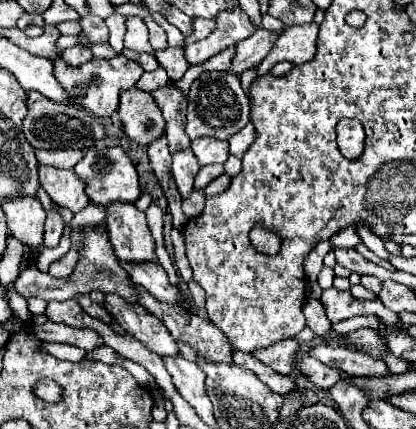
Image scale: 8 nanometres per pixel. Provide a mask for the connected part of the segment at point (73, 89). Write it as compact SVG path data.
M122 54L120 56L114 56L110 60L92 58L92 60L88 60L86 64L78 66L78 68L72 68L62 58L58 58L54 62L54 78L64 88L68 100L74 106L80 106L84 110L90 110L98 118L108 118L108 116L112 116L118 110L118 96L120 96L120 92L132 88L140 80L142 72L144 70L142 70L140 64L126 60Z

